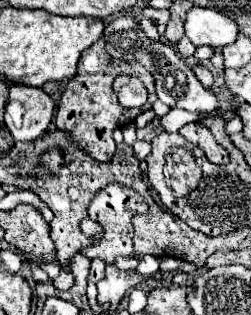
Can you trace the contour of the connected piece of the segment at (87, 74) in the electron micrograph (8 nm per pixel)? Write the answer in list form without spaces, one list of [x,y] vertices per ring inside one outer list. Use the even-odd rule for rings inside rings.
[[[98,39],[92,47],[88,47],[82,53],[80,63],[78,63],[78,75],[74,79],[70,79],[68,85],[62,89],[54,125],[58,129],[66,131],[76,143],[80,143],[90,153],[92,159],[96,159],[96,161],[110,161],[112,155],[114,155],[112,131],[116,127],[132,123],[140,113],[150,109],[150,105],[156,101],[156,93],[154,93],[154,83],[152,81],[154,81],[152,75],[148,71],[144,71],[140,65],[112,59],[106,53],[106,49],[104,49],[104,39]],[[118,73],[126,73],[126,75],[138,77],[146,85],[148,101],[146,101],[144,107],[140,107],[140,109],[126,109],[126,107],[122,107],[118,103],[114,91],[112,91],[112,81],[114,81],[114,77]]]

